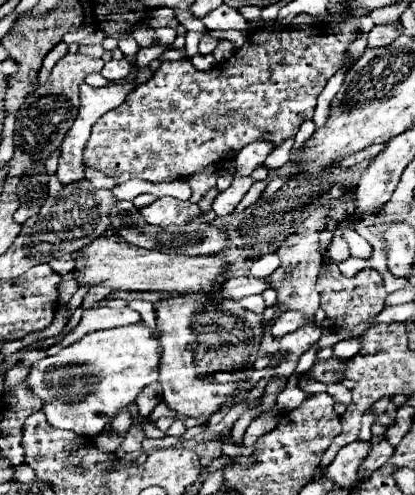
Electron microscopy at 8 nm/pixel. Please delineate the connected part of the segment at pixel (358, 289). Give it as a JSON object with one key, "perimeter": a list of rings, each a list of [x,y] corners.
{"perimeter":[[[323,259],[321,273],[317,277],[317,291],[321,295],[321,309],[325,311],[327,319],[333,323],[331,331],[343,331],[343,329],[353,329],[357,325],[363,325],[371,319],[375,319],[387,299],[387,291],[383,287],[383,279],[377,271],[373,269],[363,269],[355,277],[345,277],[335,263]]]}

